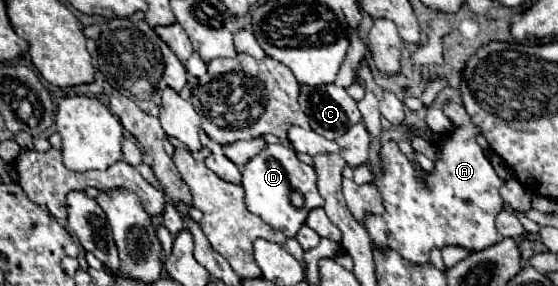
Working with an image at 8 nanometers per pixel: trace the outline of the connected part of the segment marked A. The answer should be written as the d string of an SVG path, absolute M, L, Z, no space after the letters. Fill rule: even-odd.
M446 103L442 111L452 119L452 123L458 125L458 129L438 145L436 171L424 171L422 177L394 141L386 143L382 147L384 169L374 179L374 185L382 193L386 213L382 217L366 217L366 229L376 247L396 249L400 255L404 255L404 259L418 265L430 261L432 247L442 249L444 245L462 245L474 251L482 251L500 239L494 227L494 219L504 205L500 199L502 181L476 143L480 129L472 123L462 105Z

